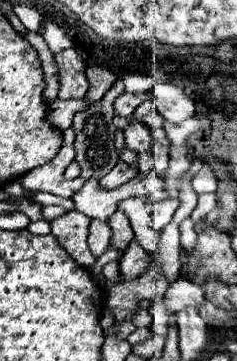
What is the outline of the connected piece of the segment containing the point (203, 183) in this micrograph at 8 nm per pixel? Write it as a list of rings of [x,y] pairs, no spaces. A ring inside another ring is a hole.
[[[203,165],[203,169],[193,177],[191,185],[193,185],[195,193],[209,193],[209,191],[217,191],[219,181],[217,181],[213,169],[209,165]]]

